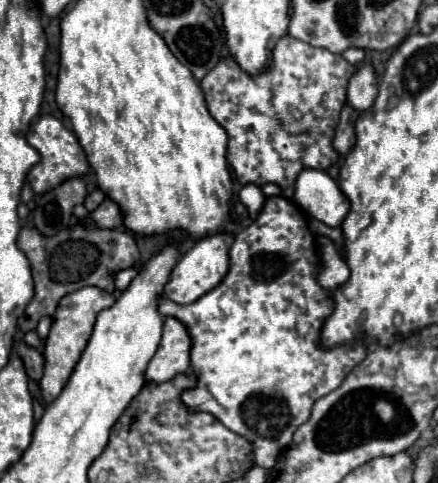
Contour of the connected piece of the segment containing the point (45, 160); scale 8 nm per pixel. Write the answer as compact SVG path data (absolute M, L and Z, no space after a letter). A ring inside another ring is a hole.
M42 115L34 125L30 125L26 139L40 153L40 161L28 173L28 185L32 187L34 193L44 193L52 187L58 187L64 179L74 175L84 175L88 171L88 161L76 135L68 131L56 117Z

